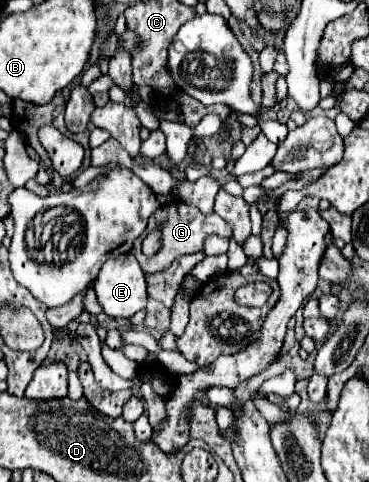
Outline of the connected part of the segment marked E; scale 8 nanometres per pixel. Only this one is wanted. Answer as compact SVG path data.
M131 253L109 259L93 283L103 311L111 317L133 317L147 305L147 281L141 265Z

